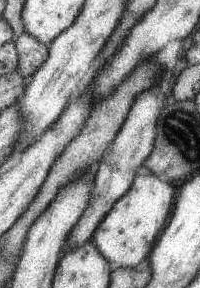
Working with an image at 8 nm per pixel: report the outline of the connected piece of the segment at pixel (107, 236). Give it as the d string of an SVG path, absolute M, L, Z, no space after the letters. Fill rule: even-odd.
M141 171L128 191L96 229L92 240L100 252L111 262L114 268L138 266L144 258L149 258L152 249L163 234L175 208L176 188L168 182L162 182L158 175Z

